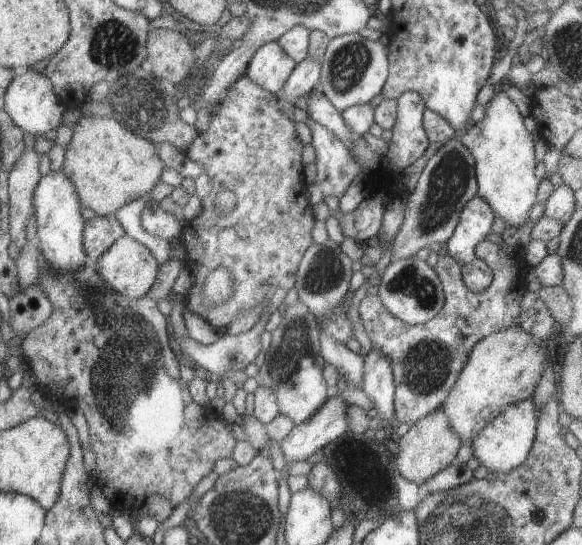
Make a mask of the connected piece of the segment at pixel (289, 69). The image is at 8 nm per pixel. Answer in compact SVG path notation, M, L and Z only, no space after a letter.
M278 41L262 46L252 59L249 75L262 88L277 95L286 88L299 63Z

